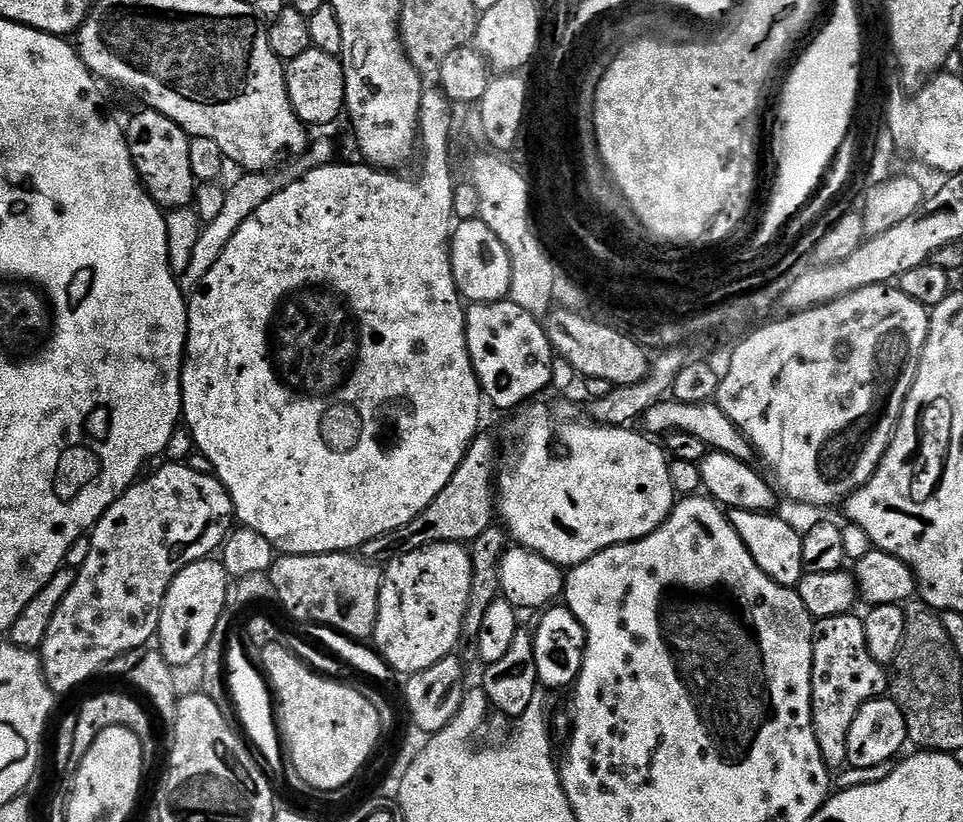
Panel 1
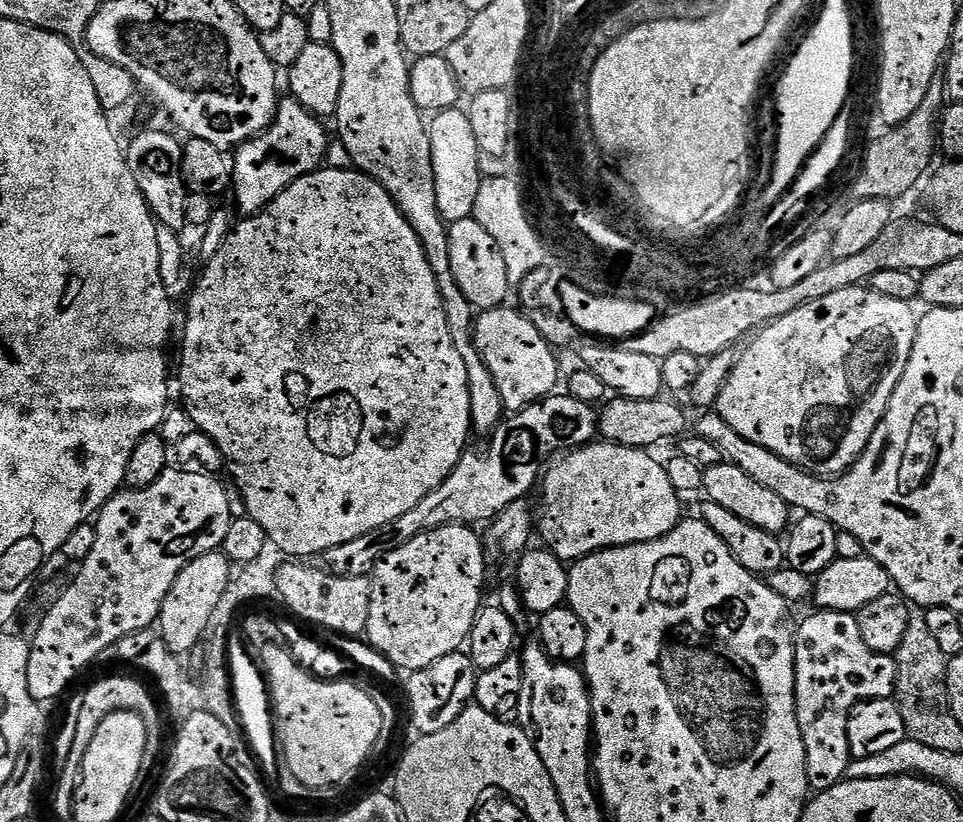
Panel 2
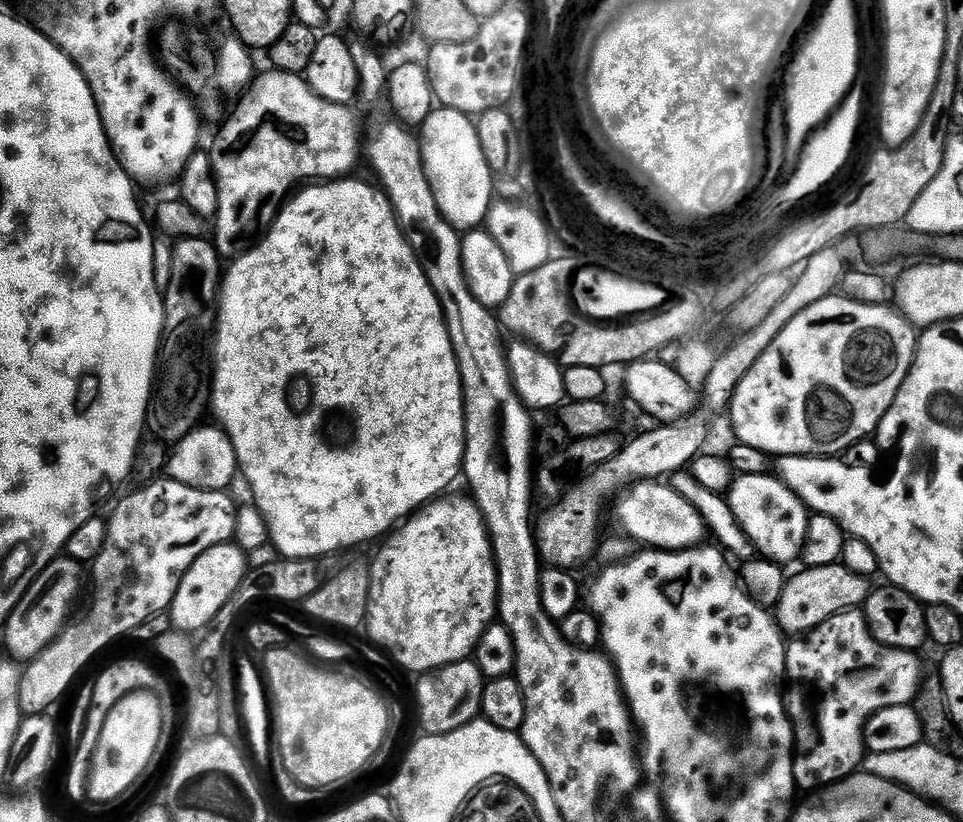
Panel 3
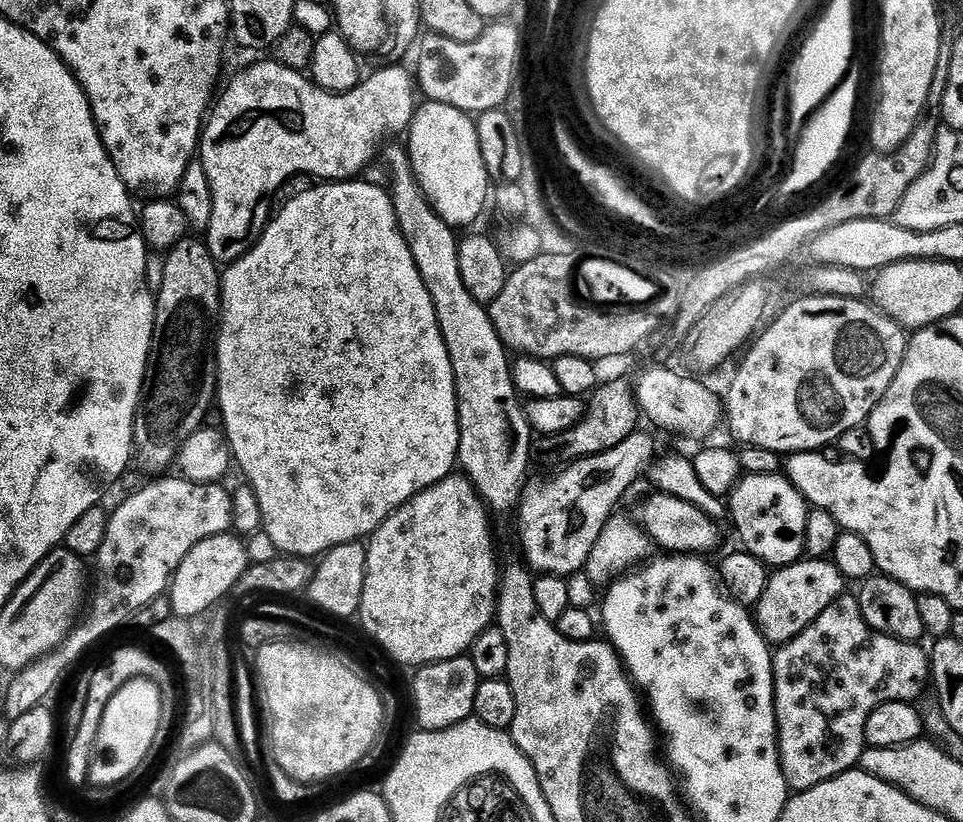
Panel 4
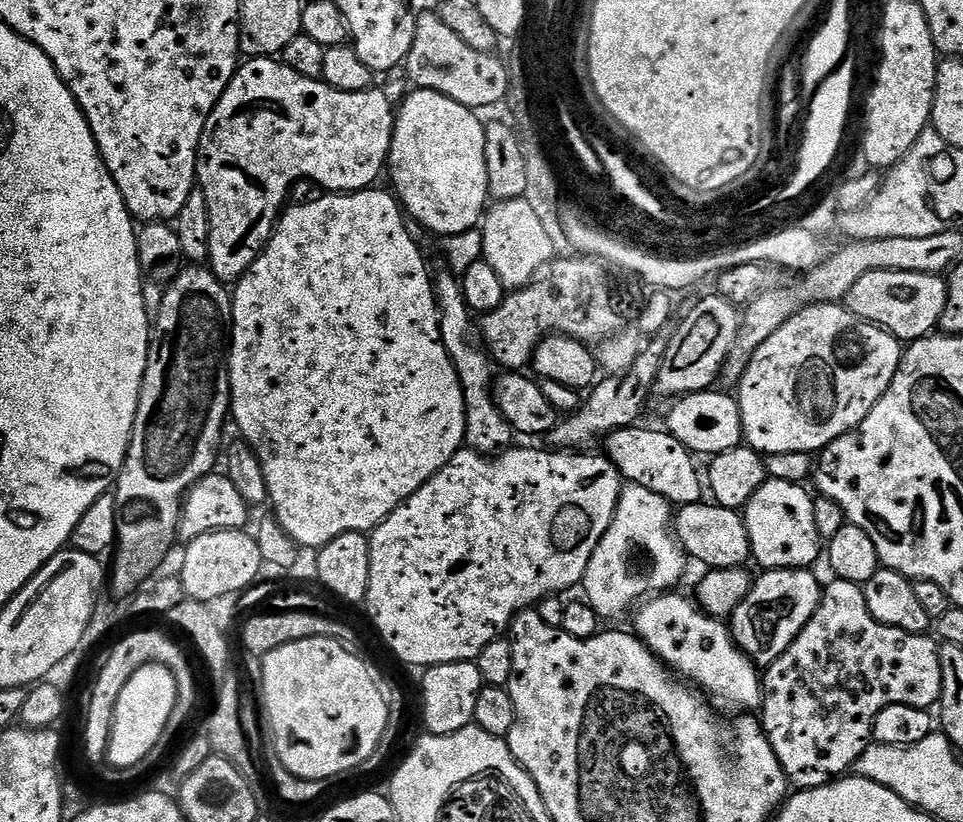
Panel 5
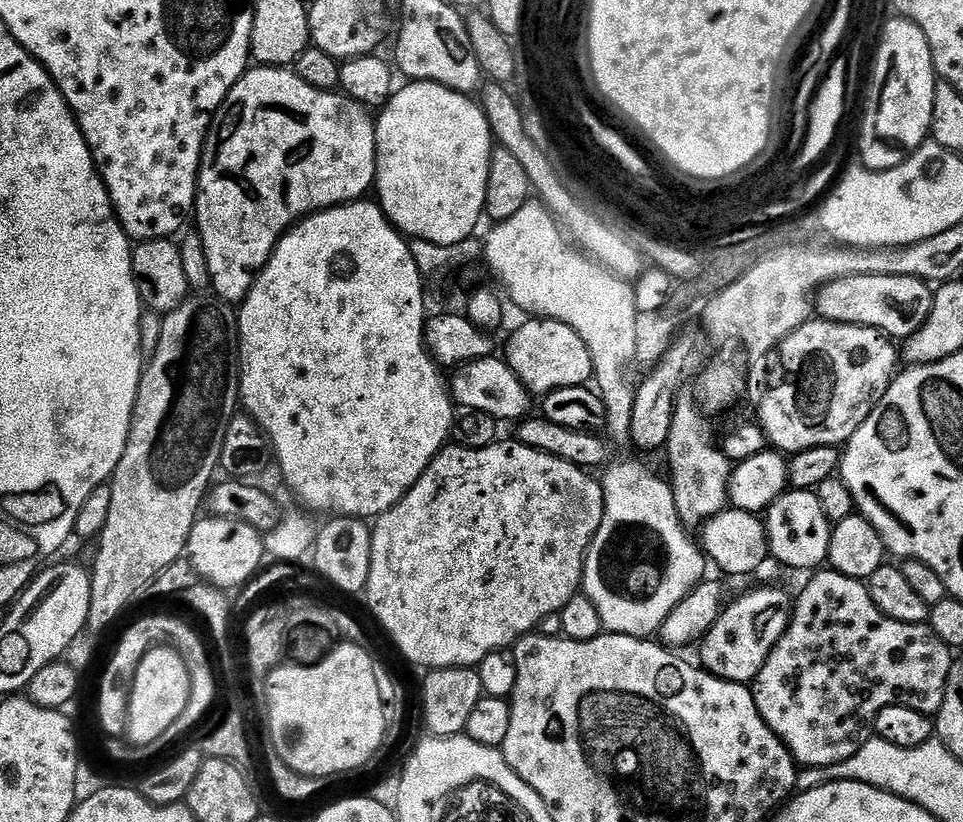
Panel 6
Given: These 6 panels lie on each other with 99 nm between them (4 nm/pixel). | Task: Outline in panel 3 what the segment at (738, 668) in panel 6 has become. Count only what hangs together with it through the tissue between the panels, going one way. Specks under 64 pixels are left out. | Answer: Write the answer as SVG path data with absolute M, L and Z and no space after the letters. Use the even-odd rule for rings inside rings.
M840 562L805 567L801 571L787 581L774 607L776 623L785 634L806 633L834 614L859 609L870 591L869 577L852 572Z

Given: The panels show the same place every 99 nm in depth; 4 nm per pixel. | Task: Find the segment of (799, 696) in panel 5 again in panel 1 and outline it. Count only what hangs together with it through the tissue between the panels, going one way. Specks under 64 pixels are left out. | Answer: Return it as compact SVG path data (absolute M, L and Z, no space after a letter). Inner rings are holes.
M854 615L817 619L812 634L812 728L816 731L816 741L822 758L832 770L840 770L847 765L846 734L850 730L854 714L858 714L858 710L867 700L883 697L890 688L890 676L885 665L872 659L866 646L864 621L859 615Z

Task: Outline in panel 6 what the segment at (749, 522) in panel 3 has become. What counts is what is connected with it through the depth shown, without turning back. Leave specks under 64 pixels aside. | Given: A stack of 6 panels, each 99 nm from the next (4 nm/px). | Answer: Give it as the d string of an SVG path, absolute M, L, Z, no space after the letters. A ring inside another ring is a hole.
M815 491L783 492L766 511L766 527L773 561L776 559L788 568L812 568L811 570L819 569L827 561L834 524L828 520Z

